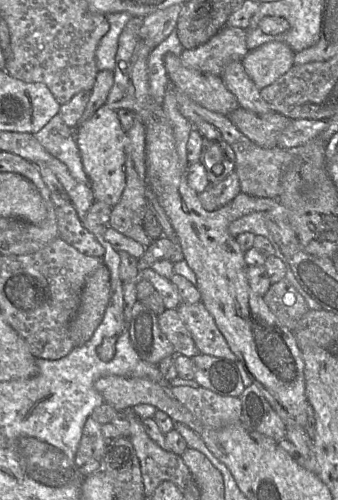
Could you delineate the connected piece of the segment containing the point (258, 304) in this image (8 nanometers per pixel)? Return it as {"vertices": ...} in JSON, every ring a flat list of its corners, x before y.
{"vertices":[[133,16,119,36,116,63,113,70,114,83,105,104,115,111,121,108,131,110,141,119,145,126,147,183,176,232,176,240,181,246,185,261,196,275,196,287,201,294,201,302,213,316,230,350,246,367,253,381,258,382,258,387,264,397,285,423,286,432,288,426,304,428,307,424,309,402,305,391,304,360,301,349,297,345,293,332,280,323,266,305,263,297,251,289,246,275,245,252,241,250,236,238,231,236,228,230,230,223,242,216,270,210,278,203,277,198,255,197,241,192,229,203,214,211,207,211,202,207,199,194,188,185,187,169,181,168,173,129,164,113,162,104,157,103,150,94,147,64,152,48,140,36,142,23,142,17]]}

